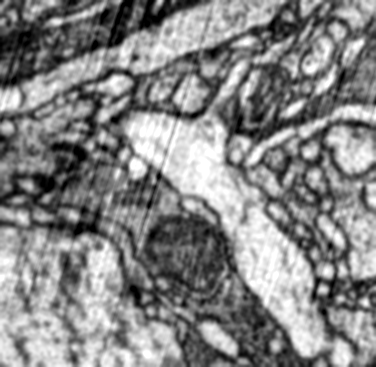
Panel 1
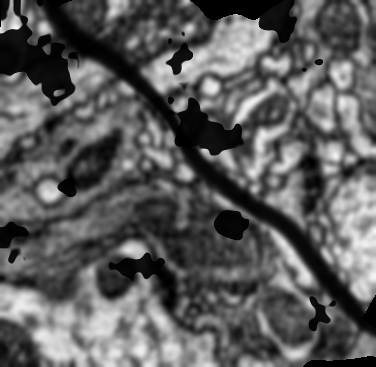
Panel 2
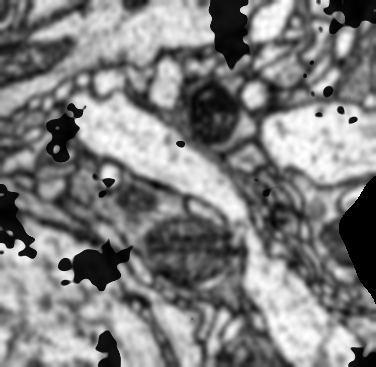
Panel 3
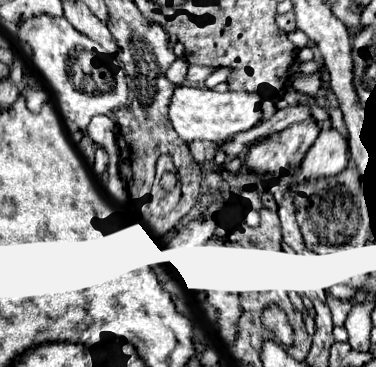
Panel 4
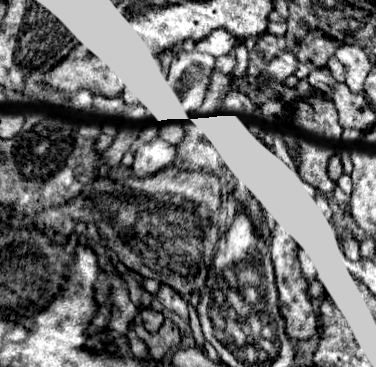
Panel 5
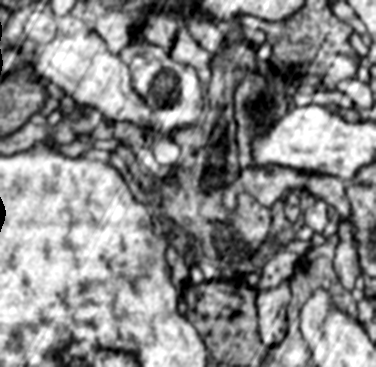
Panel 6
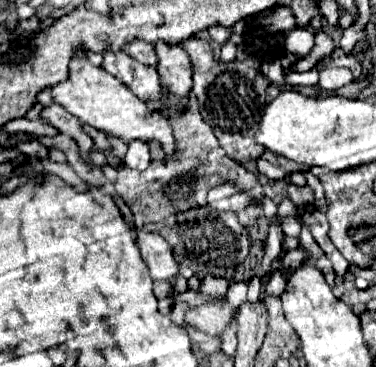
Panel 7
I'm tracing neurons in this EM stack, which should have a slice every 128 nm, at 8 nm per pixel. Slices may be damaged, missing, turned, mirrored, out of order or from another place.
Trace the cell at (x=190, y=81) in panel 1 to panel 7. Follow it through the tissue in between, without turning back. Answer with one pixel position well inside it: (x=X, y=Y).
(x=174, y=71)

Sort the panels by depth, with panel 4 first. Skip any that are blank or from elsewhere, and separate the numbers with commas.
4, 6, 7, 3, 1, 2, 5

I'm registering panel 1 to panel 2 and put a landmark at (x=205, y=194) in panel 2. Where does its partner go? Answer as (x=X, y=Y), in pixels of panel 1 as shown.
(x=160, y=195)

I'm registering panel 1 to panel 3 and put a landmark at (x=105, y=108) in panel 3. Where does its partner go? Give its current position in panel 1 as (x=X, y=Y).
(x=122, y=104)

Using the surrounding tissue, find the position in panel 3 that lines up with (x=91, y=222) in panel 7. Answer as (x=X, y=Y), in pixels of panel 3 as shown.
(x=68, y=235)

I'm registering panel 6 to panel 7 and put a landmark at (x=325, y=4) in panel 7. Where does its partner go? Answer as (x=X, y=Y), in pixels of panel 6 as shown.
(x=357, y=15)

